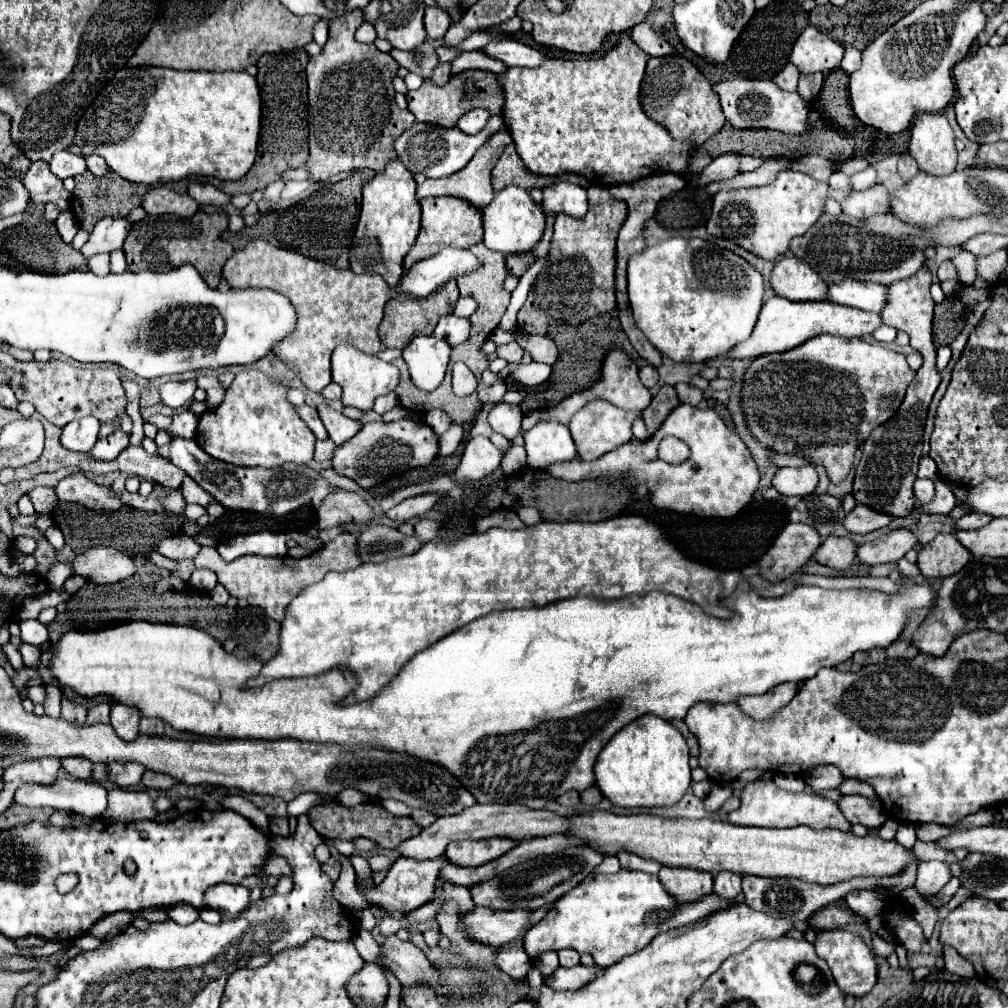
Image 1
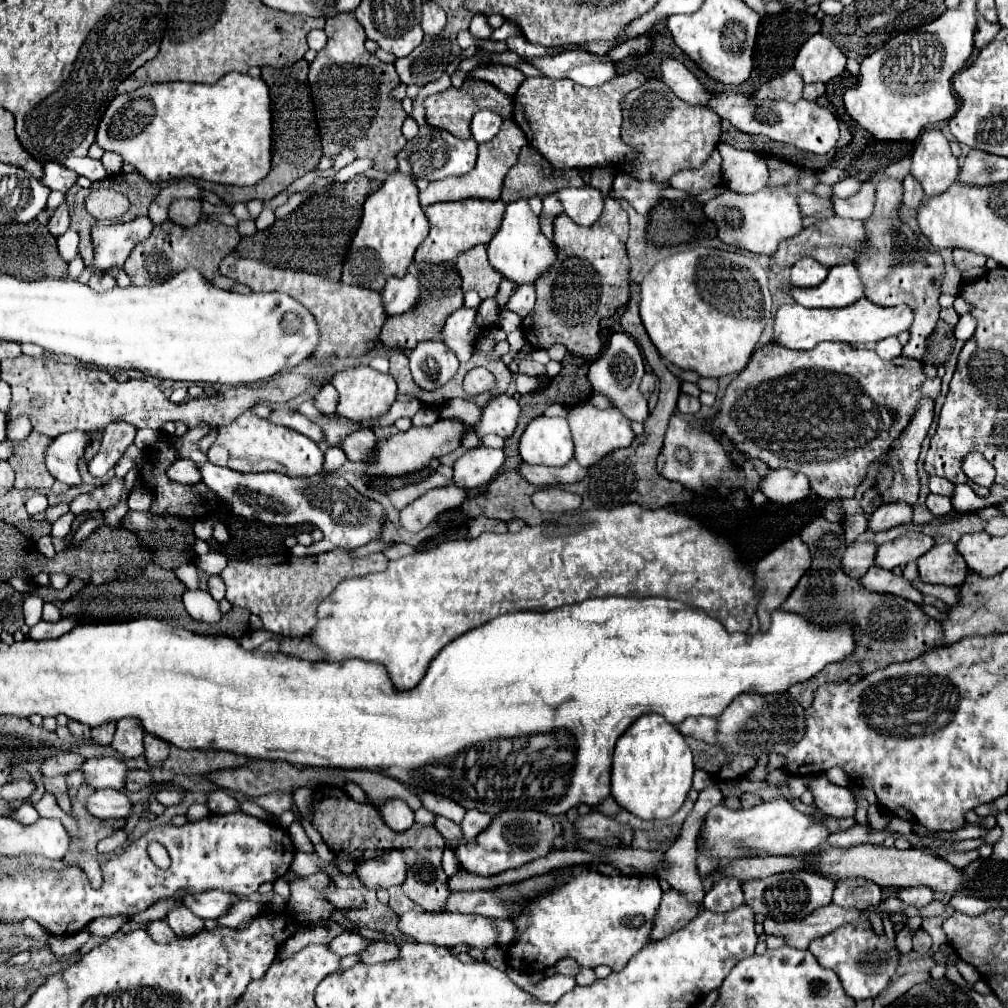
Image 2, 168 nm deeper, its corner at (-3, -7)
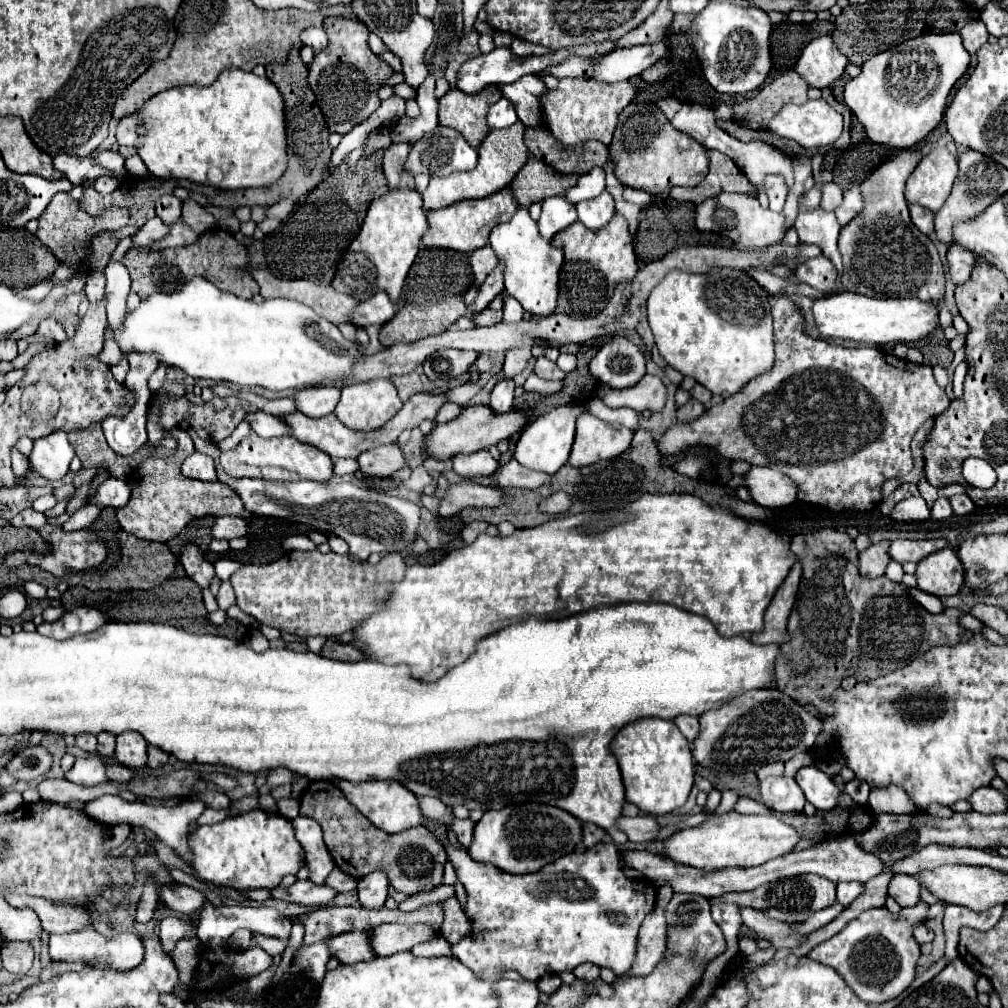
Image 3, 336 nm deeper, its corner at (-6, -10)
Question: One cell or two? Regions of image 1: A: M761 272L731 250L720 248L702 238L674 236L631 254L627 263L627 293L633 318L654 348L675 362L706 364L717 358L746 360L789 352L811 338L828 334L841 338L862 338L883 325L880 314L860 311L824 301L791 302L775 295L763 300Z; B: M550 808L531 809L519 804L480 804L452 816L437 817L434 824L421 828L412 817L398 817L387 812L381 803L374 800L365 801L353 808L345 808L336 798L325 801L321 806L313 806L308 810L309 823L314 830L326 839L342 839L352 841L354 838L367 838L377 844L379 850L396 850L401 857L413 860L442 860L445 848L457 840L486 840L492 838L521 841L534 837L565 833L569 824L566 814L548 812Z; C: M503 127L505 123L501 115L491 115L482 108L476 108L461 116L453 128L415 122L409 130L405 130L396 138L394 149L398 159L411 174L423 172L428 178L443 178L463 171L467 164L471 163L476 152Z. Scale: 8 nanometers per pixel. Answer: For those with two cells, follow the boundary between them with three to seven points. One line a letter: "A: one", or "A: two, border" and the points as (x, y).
A: two, border (763, 300), (751, 334), (745, 340), (735, 343), (722, 357)
B: two, border (423, 829), (416, 835), (402, 841), (396, 849)
C: two, border (491, 115), (483, 128), (476, 133), (465, 133), (458, 127), (454, 127)

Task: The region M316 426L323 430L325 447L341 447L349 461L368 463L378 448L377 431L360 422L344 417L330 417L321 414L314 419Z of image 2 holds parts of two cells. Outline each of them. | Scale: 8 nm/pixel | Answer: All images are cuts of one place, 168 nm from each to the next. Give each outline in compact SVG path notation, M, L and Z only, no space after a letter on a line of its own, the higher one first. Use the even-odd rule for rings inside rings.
M321 414L314 419L316 426L323 430L325 447L342 447L345 438L354 431L360 431L364 427L363 424L357 421L350 421L344 417L330 417Z
M364 426L360 431L354 431L346 437L341 449L349 461L362 461L367 464L371 458L374 458L379 440L377 431L371 430L369 426Z

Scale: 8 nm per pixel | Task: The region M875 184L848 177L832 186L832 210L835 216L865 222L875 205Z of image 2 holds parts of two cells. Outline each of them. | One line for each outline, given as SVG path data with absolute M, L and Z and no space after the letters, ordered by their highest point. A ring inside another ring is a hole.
M848 177L832 186L832 198L846 198L859 191L862 182L854 177Z
M864 181L855 195L846 198L832 198L832 210L835 216L865 222L872 215L875 205L875 184Z

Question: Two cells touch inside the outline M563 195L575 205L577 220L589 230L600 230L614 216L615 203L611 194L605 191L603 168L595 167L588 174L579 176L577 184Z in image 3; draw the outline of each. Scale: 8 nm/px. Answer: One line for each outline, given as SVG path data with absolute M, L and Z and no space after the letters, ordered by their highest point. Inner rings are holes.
M595 167L588 174L579 176L577 184L563 194L568 202L576 205L578 202L592 199L605 191L605 173L603 168Z
M604 191L592 199L578 202L575 209L579 222L582 222L589 230L598 231L614 216L615 203L611 194Z

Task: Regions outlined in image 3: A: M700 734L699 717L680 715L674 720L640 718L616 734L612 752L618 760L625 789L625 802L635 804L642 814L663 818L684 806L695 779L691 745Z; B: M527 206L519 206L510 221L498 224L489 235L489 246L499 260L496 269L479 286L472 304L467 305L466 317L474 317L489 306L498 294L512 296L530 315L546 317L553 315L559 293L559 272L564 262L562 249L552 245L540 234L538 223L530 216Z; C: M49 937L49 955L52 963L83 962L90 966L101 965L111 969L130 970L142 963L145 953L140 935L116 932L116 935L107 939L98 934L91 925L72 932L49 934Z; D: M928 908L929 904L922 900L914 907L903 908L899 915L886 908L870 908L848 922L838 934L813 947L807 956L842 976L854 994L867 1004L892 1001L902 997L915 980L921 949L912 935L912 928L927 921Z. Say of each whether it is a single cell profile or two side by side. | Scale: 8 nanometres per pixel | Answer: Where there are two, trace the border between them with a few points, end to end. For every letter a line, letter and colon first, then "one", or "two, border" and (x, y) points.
A: two, border (673, 720), (673, 723), (691, 744)
B: two, border (499, 265), (502, 268), (505, 292)
C: one
D: one

